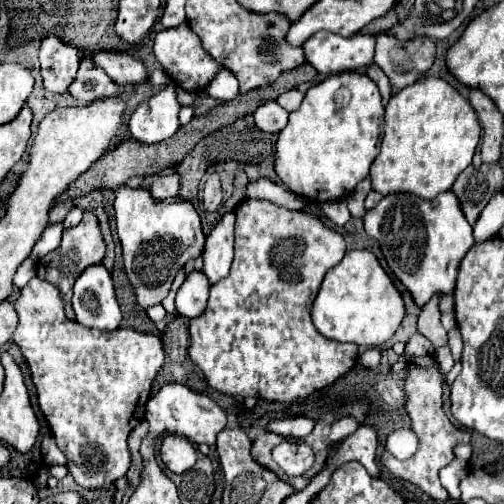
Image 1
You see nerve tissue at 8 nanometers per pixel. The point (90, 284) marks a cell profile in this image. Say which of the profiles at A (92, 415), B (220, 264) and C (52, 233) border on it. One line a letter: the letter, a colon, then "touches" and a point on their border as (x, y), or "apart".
A: touches (95, 328)
B: apart
C: apart

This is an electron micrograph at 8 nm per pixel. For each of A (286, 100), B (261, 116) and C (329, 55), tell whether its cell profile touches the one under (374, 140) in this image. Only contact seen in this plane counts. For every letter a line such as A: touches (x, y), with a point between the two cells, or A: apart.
A: touches (299, 105)
B: touches (286, 123)
C: touches (339, 73)

